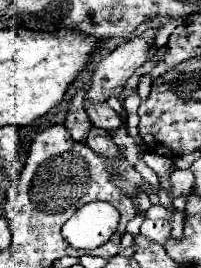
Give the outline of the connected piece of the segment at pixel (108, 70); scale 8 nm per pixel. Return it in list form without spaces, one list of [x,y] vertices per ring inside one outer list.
[[[156,16],[150,22],[150,28],[124,44],[120,44],[110,54],[102,56],[92,72],[92,86],[86,98],[94,102],[104,102],[110,96],[118,96],[124,90],[126,80],[148,60],[148,52],[158,30],[164,26],[164,18]]]

